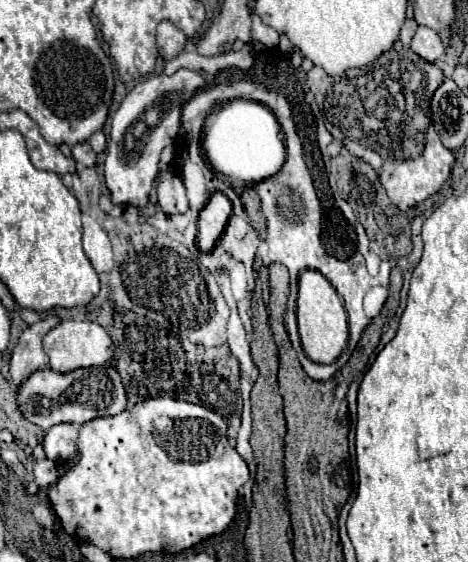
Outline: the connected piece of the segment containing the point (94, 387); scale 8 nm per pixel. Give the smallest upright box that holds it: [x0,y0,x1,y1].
[18,366,128,430]

